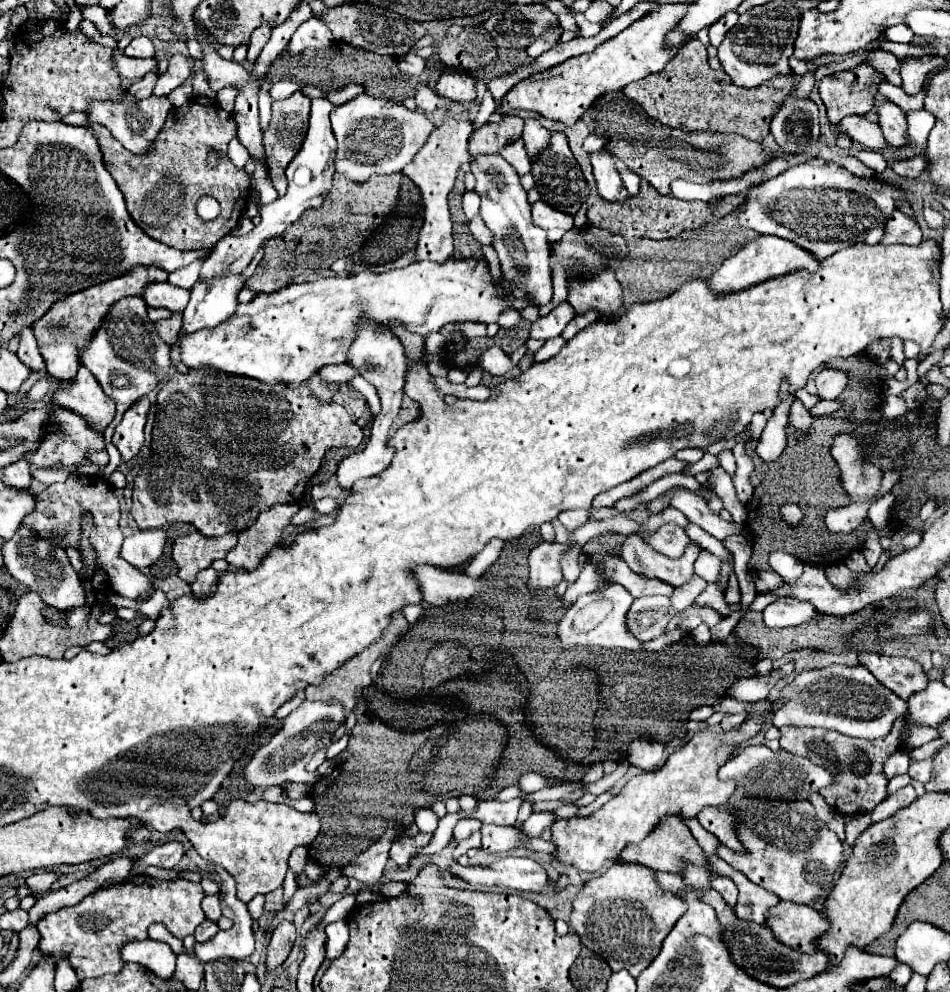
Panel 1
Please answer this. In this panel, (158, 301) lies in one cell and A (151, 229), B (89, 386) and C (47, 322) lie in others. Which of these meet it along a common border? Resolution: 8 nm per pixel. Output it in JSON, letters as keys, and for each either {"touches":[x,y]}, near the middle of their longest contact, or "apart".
{"A":"apart","B":"apart","C":{"touches":[151,283]}}

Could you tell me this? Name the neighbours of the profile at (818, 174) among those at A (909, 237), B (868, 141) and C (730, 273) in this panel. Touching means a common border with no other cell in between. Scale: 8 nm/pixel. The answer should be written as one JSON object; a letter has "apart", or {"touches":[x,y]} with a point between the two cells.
{"A":{"touches":[885,224]},"B":"apart","C":{"touches":[793,243]}}

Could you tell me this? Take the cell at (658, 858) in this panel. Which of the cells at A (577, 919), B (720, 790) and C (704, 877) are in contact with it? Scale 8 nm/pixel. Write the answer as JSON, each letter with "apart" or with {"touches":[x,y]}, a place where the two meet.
{"A":{"touches":[638,863]},"B":{"touches":[652,831]},"C":{"touches":[693,865]}}

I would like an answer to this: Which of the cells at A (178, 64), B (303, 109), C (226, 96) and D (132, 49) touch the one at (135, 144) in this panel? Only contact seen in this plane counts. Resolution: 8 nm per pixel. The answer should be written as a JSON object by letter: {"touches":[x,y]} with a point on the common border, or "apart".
{"A":{"touches":[159,96]},"B":"apart","C":"apart","D":"apart"}

